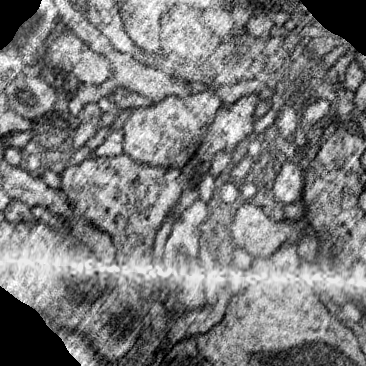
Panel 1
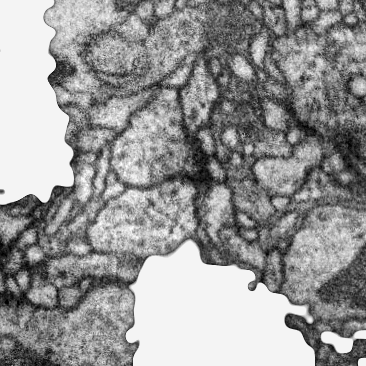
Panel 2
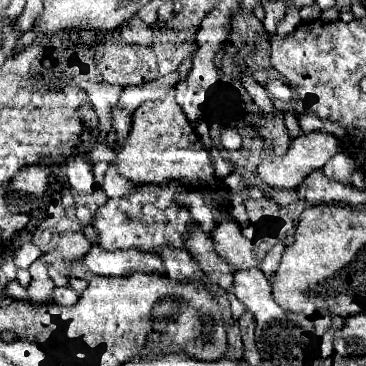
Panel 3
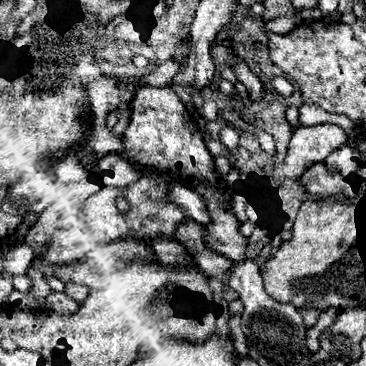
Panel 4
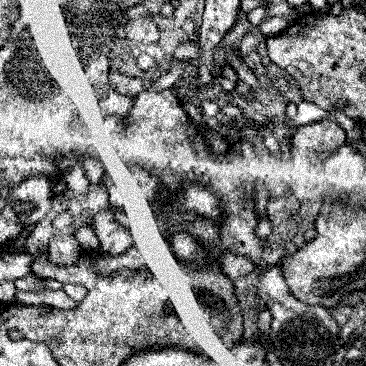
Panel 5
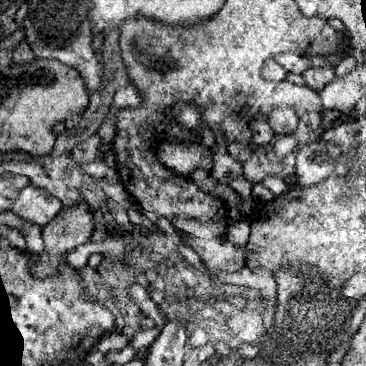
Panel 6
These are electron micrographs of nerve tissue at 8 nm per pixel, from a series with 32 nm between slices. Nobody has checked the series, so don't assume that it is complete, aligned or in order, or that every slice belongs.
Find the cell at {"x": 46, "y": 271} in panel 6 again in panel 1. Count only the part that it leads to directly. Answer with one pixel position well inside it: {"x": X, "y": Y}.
{"x": 253, "y": 230}

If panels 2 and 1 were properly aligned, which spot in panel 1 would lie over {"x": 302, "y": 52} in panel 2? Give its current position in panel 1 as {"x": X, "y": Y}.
{"x": 346, "y": 142}

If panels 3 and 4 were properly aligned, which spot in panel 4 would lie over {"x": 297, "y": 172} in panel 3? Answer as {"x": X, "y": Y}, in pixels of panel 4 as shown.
{"x": 298, "y": 166}

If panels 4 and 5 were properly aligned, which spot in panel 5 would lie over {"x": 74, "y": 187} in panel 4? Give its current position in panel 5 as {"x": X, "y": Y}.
{"x": 83, "y": 202}

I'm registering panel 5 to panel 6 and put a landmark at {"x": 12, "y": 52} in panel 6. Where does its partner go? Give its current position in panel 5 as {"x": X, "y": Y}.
{"x": 353, "y": 312}

